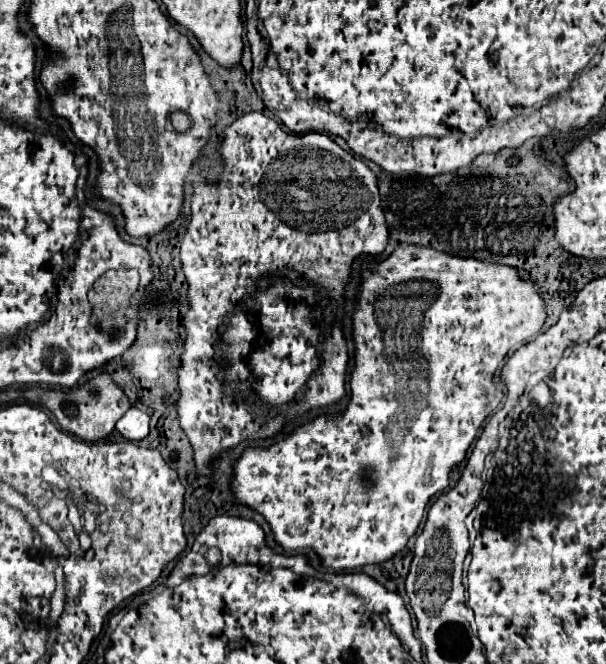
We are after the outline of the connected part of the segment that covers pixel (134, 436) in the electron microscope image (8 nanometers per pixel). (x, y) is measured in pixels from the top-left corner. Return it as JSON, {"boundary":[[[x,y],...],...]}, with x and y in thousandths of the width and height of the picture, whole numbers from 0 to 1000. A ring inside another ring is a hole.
{"boundary":[[[215,614],[191,639],[195,651],[218,666],[231,666],[244,657],[244,623],[231,620],[228,614]]]}

